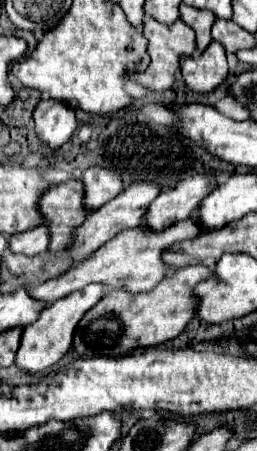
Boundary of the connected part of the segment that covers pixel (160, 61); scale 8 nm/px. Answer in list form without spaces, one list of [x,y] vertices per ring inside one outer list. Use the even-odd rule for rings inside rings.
[[[152,16],[144,18],[144,28],[142,28],[142,36],[148,40],[148,54],[150,54],[150,66],[144,72],[130,72],[130,76],[142,84],[148,90],[168,90],[174,82],[174,74],[178,70],[180,64],[180,56],[184,54],[192,54],[196,50],[194,44],[194,32],[188,24],[184,24],[182,20],[176,20],[174,24],[162,24],[158,20],[154,20]]]

